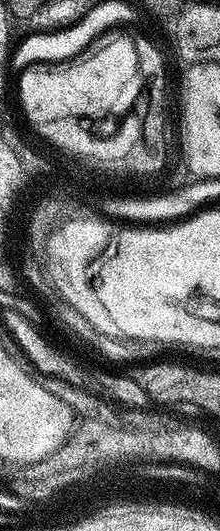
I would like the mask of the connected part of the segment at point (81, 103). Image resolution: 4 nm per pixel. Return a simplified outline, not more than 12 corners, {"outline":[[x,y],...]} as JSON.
{"outline":[[135,38],[18,75],[26,118],[121,108],[136,89]]}

